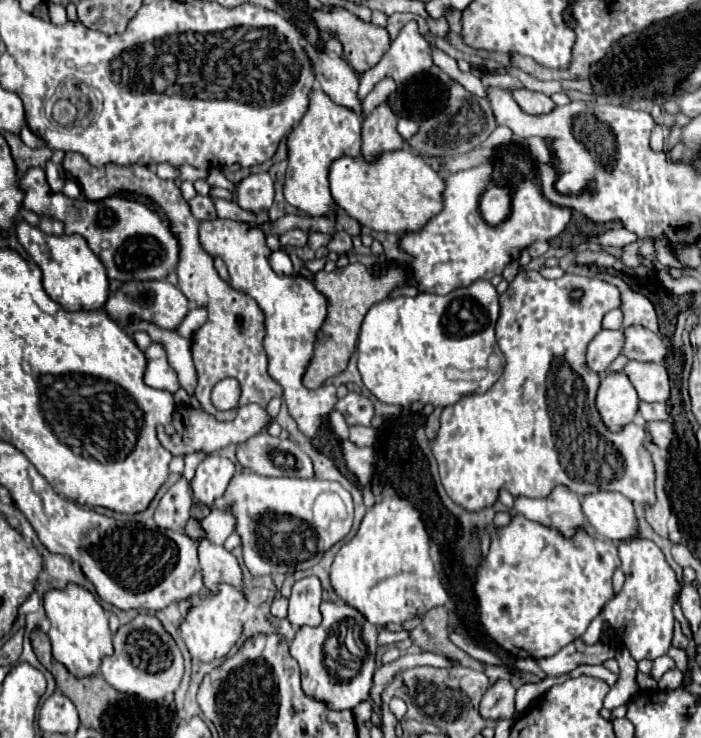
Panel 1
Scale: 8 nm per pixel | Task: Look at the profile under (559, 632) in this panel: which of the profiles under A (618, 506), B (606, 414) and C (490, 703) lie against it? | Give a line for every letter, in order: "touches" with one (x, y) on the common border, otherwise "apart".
A: touches (602, 536)
B: apart
C: apart

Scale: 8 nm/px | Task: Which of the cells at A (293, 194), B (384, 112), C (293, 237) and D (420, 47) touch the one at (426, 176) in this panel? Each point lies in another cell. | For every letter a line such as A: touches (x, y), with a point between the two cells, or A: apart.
A: touches (327, 174)
B: touches (380, 153)
C: apart
D: apart

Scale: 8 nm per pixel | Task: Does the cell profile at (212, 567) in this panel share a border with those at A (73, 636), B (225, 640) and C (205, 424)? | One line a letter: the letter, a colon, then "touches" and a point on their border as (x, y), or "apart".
A: apart
B: touches (224, 583)
C: apart

